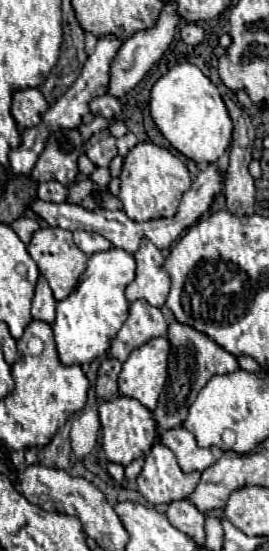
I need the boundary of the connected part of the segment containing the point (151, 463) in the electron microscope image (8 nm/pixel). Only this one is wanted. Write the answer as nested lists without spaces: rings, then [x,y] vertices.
[[[154,444],[136,478],[138,492],[150,504],[170,504],[170,500],[188,498],[200,480],[198,472],[182,472],[178,460],[164,444]]]

